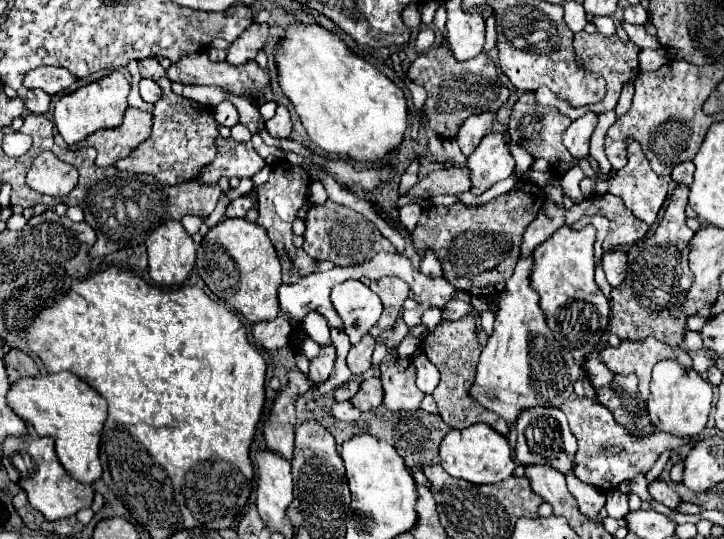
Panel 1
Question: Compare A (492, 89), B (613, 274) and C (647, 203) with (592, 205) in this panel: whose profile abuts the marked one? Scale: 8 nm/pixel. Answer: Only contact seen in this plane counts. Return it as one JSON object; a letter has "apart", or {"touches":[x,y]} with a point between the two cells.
{"A":"apart","B":{"touches":[615,248]},"C":{"touches":[628,207]}}

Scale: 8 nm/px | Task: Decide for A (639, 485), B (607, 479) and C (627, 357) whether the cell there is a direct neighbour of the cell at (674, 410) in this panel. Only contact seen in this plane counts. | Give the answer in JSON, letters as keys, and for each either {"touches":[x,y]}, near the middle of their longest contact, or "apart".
{"A":"apart","B":{"touches":[672,435]},"C":{"touches":[653,368]}}

